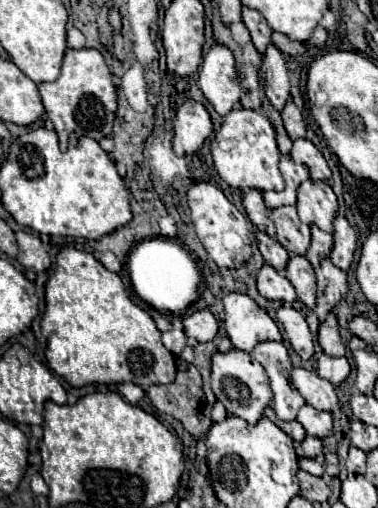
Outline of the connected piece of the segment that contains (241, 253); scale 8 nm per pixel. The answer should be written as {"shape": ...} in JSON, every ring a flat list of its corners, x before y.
{"shape":[[194,181,186,193,190,217,196,229,198,239,202,241,204,249,208,251,210,259,218,267,240,267,250,255,250,237,248,237,248,225,246,217,234,207,234,203,228,201,228,197,222,193,220,187,208,183,208,181]]}

